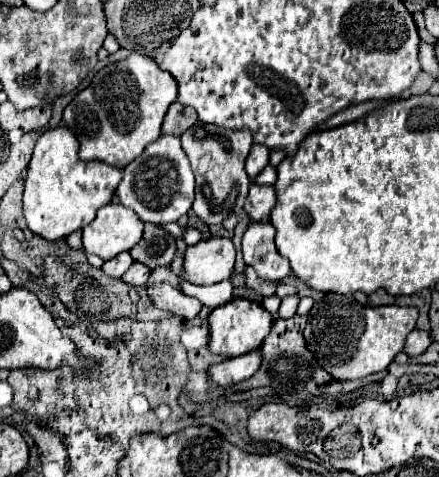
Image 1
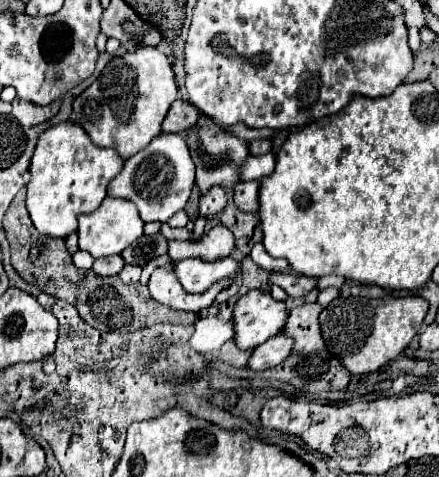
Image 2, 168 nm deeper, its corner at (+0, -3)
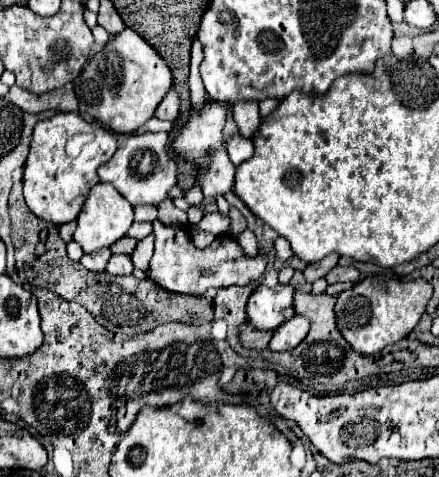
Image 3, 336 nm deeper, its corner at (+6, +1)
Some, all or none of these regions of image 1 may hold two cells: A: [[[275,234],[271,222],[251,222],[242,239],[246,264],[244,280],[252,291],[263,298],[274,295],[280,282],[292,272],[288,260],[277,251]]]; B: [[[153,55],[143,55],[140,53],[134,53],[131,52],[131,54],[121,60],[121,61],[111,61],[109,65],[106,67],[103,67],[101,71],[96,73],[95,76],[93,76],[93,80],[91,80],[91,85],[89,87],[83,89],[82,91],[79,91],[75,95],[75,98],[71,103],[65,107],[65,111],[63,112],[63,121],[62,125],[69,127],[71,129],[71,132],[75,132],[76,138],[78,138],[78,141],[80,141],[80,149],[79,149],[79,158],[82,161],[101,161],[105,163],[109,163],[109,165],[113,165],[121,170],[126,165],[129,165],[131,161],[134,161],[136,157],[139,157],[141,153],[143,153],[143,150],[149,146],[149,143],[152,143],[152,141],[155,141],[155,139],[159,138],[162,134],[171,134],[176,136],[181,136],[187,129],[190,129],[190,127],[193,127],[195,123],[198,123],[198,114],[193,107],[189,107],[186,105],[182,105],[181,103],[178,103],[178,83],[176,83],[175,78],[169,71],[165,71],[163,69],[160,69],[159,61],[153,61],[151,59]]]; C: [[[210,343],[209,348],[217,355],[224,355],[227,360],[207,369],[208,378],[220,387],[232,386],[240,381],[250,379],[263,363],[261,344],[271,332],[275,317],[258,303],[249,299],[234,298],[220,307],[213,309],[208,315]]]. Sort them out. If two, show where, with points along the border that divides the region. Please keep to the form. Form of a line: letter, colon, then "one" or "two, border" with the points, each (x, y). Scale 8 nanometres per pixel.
A: two, border (246, 266), (249, 265), (267, 280), (279, 282)
B: two, border (176, 101), (168, 107), (164, 114), (161, 123), (162, 133)
C: two, border (259, 348), (257, 347), (245, 354), (228, 358)

